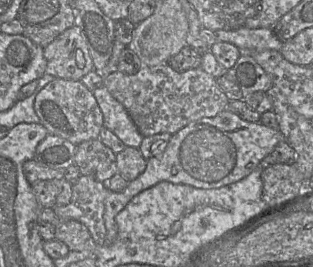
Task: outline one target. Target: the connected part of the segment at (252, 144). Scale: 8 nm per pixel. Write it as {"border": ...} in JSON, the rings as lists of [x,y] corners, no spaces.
{"border":[[[223,110],[214,117],[189,123],[171,135],[161,154],[148,160],[143,157],[139,148],[126,146],[116,154],[116,164],[118,173],[129,183],[122,192],[109,191],[105,199],[107,243],[113,243],[118,234],[116,215],[141,191],[162,181],[202,189],[215,189],[240,181],[257,169],[261,160],[271,154],[281,140],[285,139],[278,129],[267,127],[261,122],[246,121],[229,110]]]}

